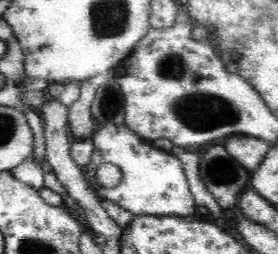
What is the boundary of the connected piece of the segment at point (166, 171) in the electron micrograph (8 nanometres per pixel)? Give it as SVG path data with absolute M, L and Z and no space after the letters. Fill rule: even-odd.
M103 125L92 138L95 153L91 163L86 166L84 176L97 193L101 201L108 200L123 207L135 215L173 215L187 217L193 215L196 207L190 191L185 168L178 158L170 152L158 149L152 143L146 143L143 138L128 129L125 125ZM103 163L113 163L121 171L121 179L117 187L111 189L101 187L95 181L95 171Z

